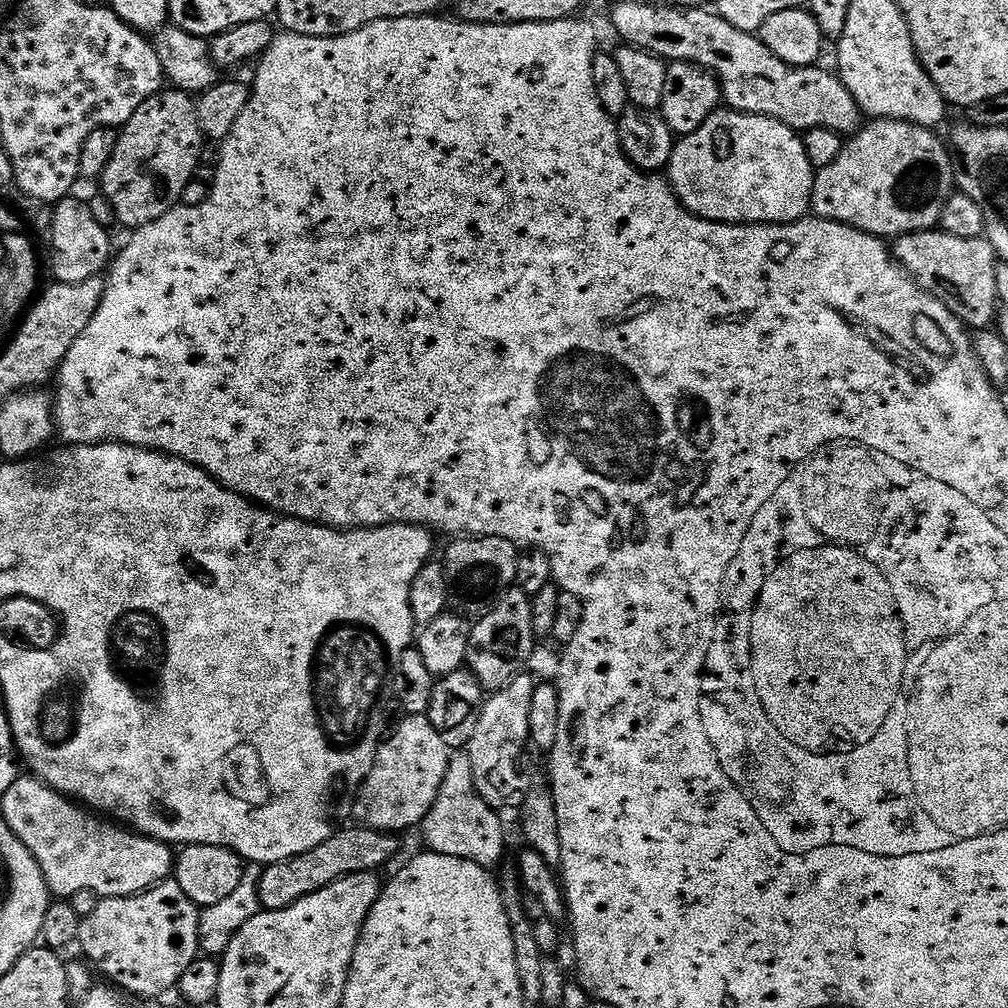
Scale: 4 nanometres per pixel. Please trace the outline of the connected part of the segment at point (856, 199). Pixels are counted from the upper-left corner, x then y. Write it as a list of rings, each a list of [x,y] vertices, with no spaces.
[[[872,120],[871,122],[865,123],[860,131],[855,133],[855,135],[845,143],[842,154],[838,154],[838,158],[834,158],[834,162],[830,162],[830,166],[819,169],[819,171],[813,175],[811,215],[821,220],[845,224],[851,228],[862,230],[871,236],[879,236],[881,238],[889,238],[888,236],[890,236],[890,238],[897,238],[899,236],[910,235],[912,232],[935,229],[942,218],[942,210],[946,206],[946,202],[952,197],[952,193],[956,188],[956,165],[954,163],[953,153],[950,151],[949,145],[945,143],[945,141],[944,145],[936,135],[937,133],[933,131],[933,129],[923,128],[917,124],[911,124],[910,122]]]

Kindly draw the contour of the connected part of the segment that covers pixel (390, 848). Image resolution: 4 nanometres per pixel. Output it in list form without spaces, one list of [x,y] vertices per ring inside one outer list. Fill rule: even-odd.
[[[355,826],[345,832],[333,831],[332,837],[301,856],[269,864],[260,874],[260,907],[273,912],[289,908],[296,900],[306,898],[327,884],[341,880],[343,876],[359,872],[376,872],[396,852],[395,835],[375,832],[373,828]]]

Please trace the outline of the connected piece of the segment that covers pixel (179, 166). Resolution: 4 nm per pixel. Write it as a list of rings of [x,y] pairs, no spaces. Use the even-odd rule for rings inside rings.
[[[161,90],[155,92],[124,125],[118,138],[118,146],[114,150],[114,158],[110,158],[110,166],[106,166],[100,177],[99,187],[104,187],[103,199],[110,202],[117,221],[125,224],[128,230],[145,228],[150,222],[162,218],[171,208],[180,204],[182,190],[186,190],[186,182],[195,176],[201,167],[200,151],[206,145],[206,137],[200,131],[196,100],[189,93],[179,90]]]

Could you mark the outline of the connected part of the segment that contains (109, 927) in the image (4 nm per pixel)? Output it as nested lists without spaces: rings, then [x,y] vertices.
[[[169,878],[138,896],[101,899],[94,914],[81,919],[78,948],[85,952],[87,963],[99,975],[101,972],[106,979],[113,980],[108,982],[117,989],[125,988],[130,995],[139,998],[160,998],[165,995],[163,992],[172,992],[177,987],[183,971],[201,955],[198,942],[200,914],[201,909],[182,894],[182,886],[178,886],[174,878]]]

